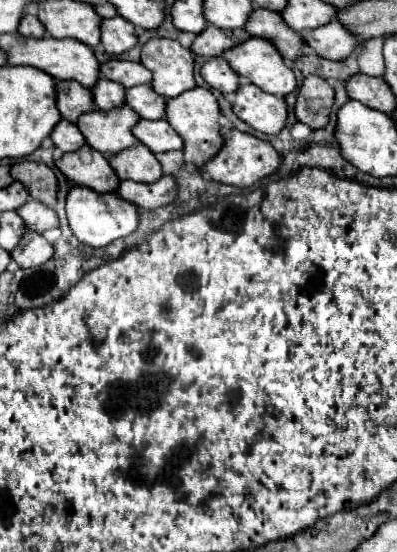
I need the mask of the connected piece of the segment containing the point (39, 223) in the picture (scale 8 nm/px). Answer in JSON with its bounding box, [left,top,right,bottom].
[17,200,59,232]

